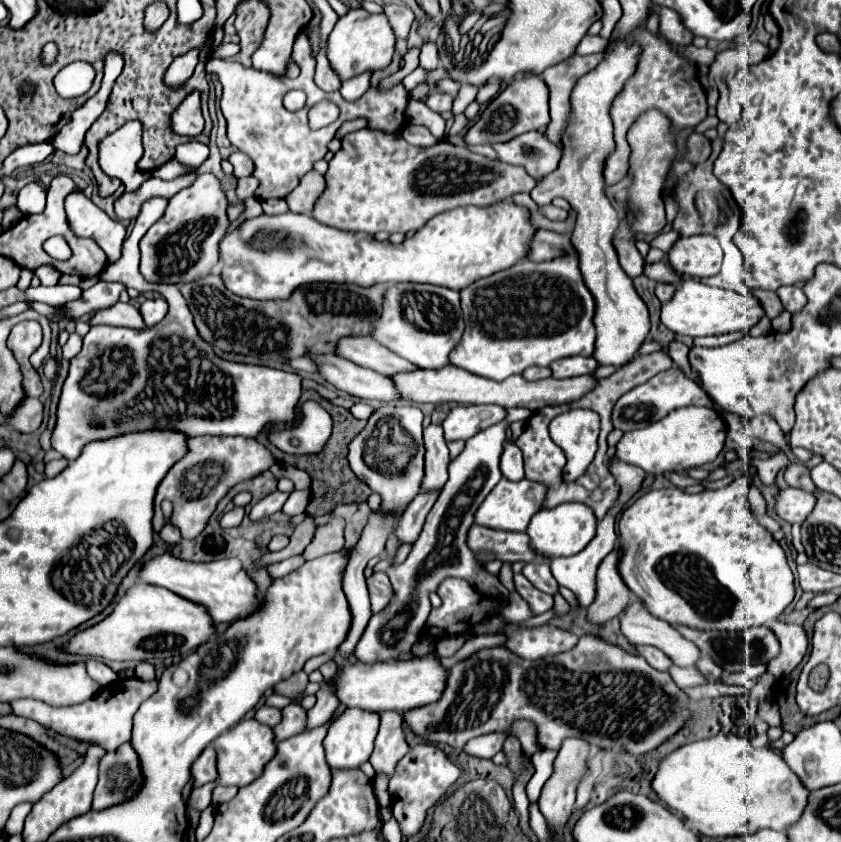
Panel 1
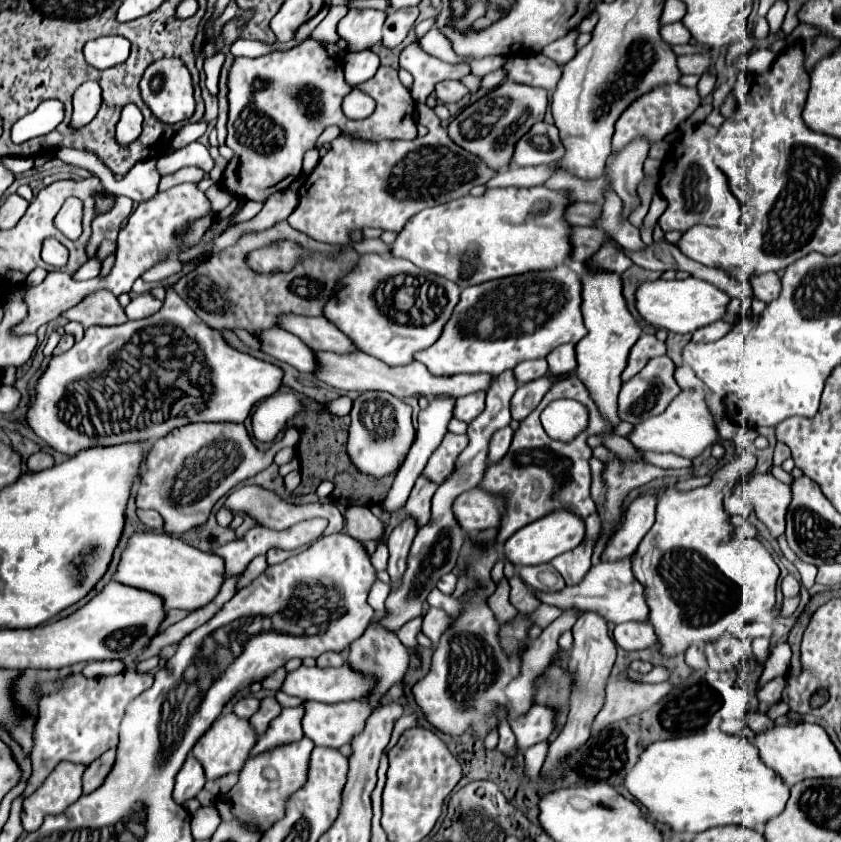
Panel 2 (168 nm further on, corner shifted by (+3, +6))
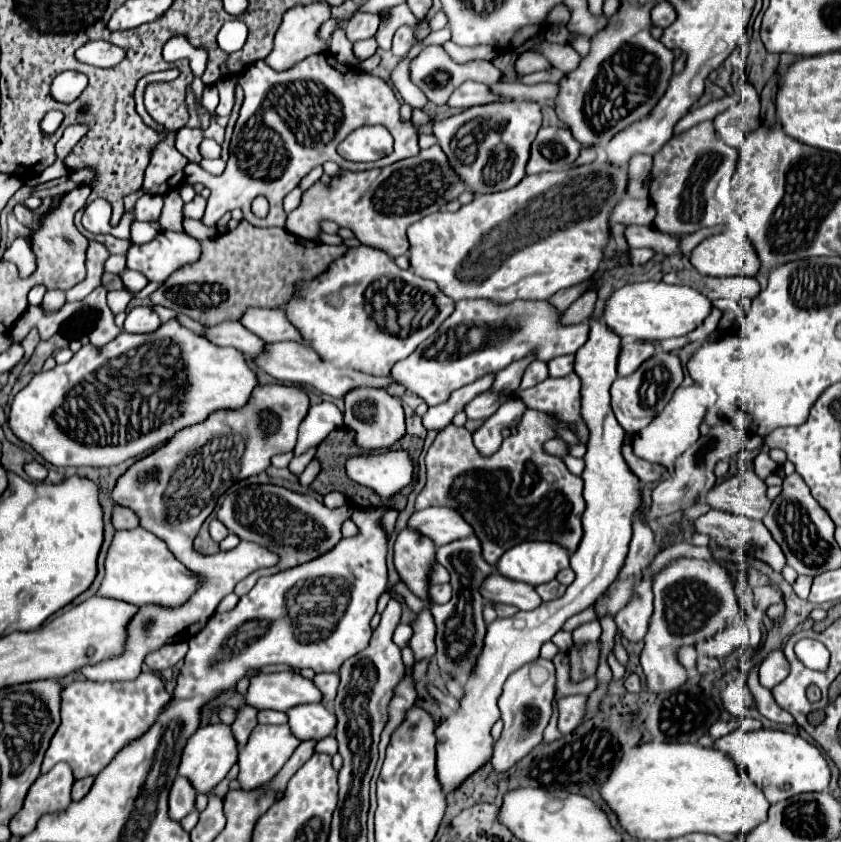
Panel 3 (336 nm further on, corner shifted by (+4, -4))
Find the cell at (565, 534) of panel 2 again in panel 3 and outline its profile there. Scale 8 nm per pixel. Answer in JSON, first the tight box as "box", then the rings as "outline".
{"box":[496,542,570,586],"outline":[[[526,542],[504,552],[496,568],[504,578],[540,586],[548,580],[554,580],[560,570],[568,568],[568,560],[570,554],[556,544]]]}

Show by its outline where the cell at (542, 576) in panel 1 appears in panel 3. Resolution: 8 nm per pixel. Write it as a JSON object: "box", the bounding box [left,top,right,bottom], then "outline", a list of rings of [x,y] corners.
{"box":[536,580,560,600],"outline":[[[550,580],[546,584],[540,584],[536,588],[536,592],[540,594],[542,600],[554,600],[554,598],[558,598],[558,588],[560,588],[560,582],[558,580]]]}

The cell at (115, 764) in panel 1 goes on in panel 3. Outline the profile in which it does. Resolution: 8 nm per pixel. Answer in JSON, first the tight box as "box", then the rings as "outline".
{"box":[72,778,94,800],"outline":[[[94,778],[76,780],[76,782],[74,782],[74,786],[72,786],[72,800],[82,800],[82,798],[88,794],[88,790],[90,790],[92,782],[94,782]]]}

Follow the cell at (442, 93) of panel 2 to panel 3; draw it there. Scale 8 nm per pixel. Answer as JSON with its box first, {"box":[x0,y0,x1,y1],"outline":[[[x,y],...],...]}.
{"box":[448,82,506,110],"outline":[[[464,82],[448,100],[448,106],[452,108],[460,108],[460,110],[466,110],[466,108],[472,108],[472,106],[482,106],[482,104],[490,104],[490,102],[502,102],[506,98],[498,96],[498,94],[492,94],[488,84],[480,84],[480,82]]]}

